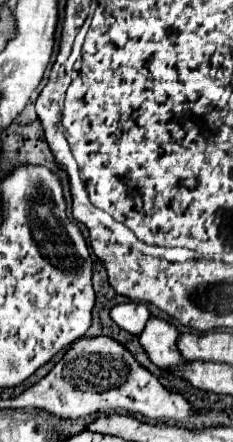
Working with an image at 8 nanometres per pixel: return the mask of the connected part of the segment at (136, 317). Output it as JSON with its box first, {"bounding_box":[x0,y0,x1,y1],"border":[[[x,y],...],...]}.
{"bounding_box":[109,302,151,334],"border":[[[123,302],[113,306],[109,316],[119,328],[127,330],[129,334],[139,334],[141,328],[145,328],[145,320],[149,320],[151,314],[143,302]]]}

